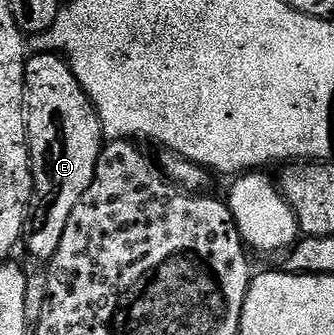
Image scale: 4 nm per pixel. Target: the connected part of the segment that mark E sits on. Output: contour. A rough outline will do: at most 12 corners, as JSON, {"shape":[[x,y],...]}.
{"shape":[[66,58],[26,62],[34,198],[24,246],[60,247],[102,124]]}

